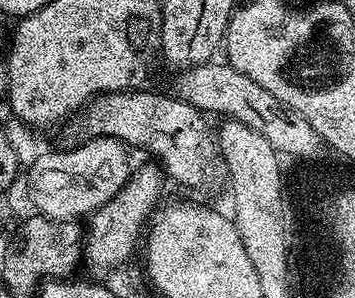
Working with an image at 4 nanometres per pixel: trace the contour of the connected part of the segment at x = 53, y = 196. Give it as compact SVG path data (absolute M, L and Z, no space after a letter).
M95 136L85 141L79 148L70 148L67 152L42 152L34 161L29 161L25 176L31 184L32 199L37 211L53 220L78 220L89 217L104 202L108 202L126 185L132 171L131 153L127 145L114 136Z

